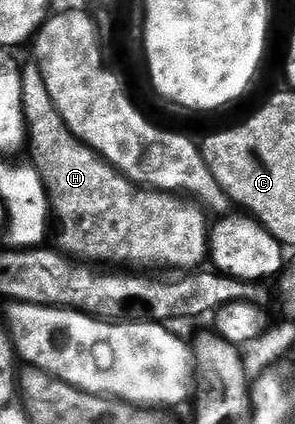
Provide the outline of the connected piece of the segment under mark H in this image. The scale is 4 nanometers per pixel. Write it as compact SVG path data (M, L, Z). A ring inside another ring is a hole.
M29 63L29 66L26 64L24 68L22 68L21 82L23 83L23 115L25 116L25 128L27 130L27 149L28 149L28 152L30 151L33 152L33 158L31 158L31 164L33 168L37 170L38 175L41 176L41 182L43 182L43 184L45 185L45 191L49 198L49 211L51 214L51 221L54 226L57 224L57 242L55 242L55 245L56 245L56 248L60 250L60 252L64 253L65 256L70 259L80 259L82 262L85 262L85 263L97 263L93 261L110 261L110 263L113 264L110 266L113 266L113 267L131 267L127 265L134 265L134 267L137 268L134 270L137 270L137 271L157 271L153 269L181 269L177 271L193 271L193 270L196 270L198 267L204 266L201 264L203 263L206 264L206 261L209 255L209 231L211 228L211 221L210 221L210 218L208 219L205 218L206 210L202 208L202 206L198 204L196 200L186 199L184 196L178 195L176 192L173 192L173 191L162 191L160 189L150 189L143 185L136 185L134 181L132 181L131 179L127 179L123 174L121 174L120 171L116 169L116 167L114 167L113 165L110 165L108 161L103 160L103 158L100 157L97 154L97 152L95 152L94 149L84 145L84 143L82 143L77 138L77 136L75 136L75 134L73 134L72 131L68 127L66 127L66 125L63 123L63 119L59 115L59 111L55 107L55 103L51 99L51 95L49 94L49 92L47 91L47 83L43 83L43 75L39 71L39 67L37 66L36 63Z

